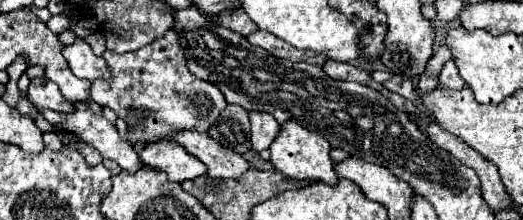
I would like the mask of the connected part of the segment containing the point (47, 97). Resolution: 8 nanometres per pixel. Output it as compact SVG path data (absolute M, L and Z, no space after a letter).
M32 79L26 97L32 105L42 109L54 109L60 113L70 113L74 109L74 105L64 99L60 89L56 89L56 85L52 85L52 81L48 79Z

